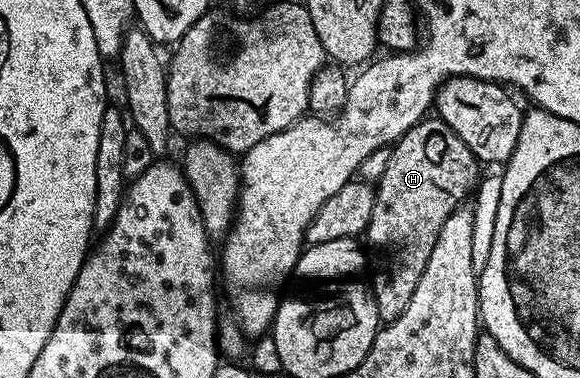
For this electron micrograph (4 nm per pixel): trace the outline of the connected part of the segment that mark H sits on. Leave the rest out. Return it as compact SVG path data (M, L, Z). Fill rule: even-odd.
M437 116L424 117L399 141L390 147L391 155L381 166L379 181L375 186L373 216L365 231L365 239L371 245L369 258L375 261L375 271L369 274L371 295L375 297L380 323L395 322L405 312L433 244L441 232L441 224L457 208L455 198L467 200L479 182L481 163L475 153Z

